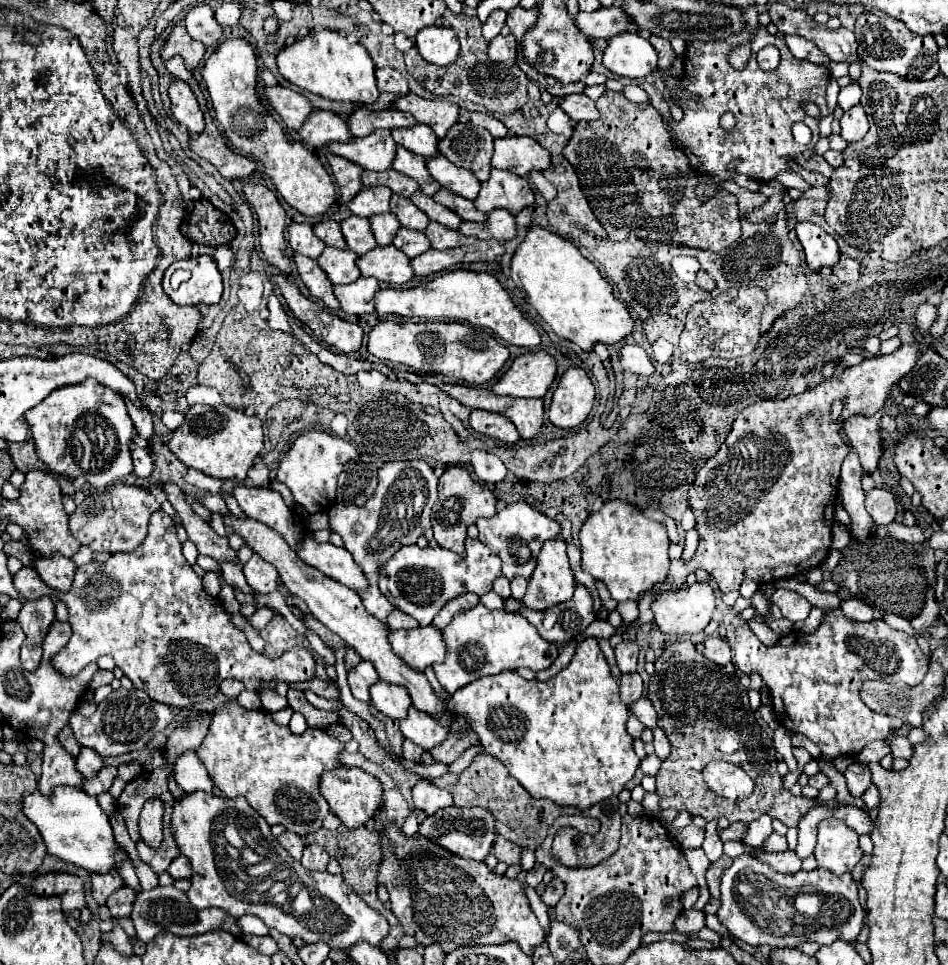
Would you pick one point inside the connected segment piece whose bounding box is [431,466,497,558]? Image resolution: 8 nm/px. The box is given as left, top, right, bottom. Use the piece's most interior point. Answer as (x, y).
(461, 501)

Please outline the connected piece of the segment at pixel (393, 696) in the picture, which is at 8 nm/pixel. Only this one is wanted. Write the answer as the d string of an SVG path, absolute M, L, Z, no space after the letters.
M375 682L371 686L371 704L393 720L403 720L411 706L411 698L403 686L395 686L389 682Z

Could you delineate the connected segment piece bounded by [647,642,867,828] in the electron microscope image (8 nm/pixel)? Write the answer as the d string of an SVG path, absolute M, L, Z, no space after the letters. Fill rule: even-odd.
M669 642L665 646L661 658L655 662L655 674L651 676L647 696L657 710L657 726L665 730L671 742L671 754L663 760L655 776L661 808L675 808L679 812L687 810L693 816L703 816L707 822L727 818L729 822L751 824L761 814L769 814L771 818L781 820L785 826L795 828L813 806L837 808L847 804L867 810L861 798L855 800L847 792L843 774L827 762L819 764L821 772L827 774L831 786L837 790L835 800L821 802L819 798L809 800L803 796L793 796L783 786L783 778L777 772L777 762L771 762L769 766L763 766L765 762L761 762L763 756L769 760L769 754L763 754L769 752L769 738L761 738L761 728L757 728L757 720L749 708L749 696L743 678L737 672L729 672L725 666L707 660L693 642ZM711 760L725 760L741 766L755 782L753 794L741 802L733 802L709 790L701 776L701 770Z

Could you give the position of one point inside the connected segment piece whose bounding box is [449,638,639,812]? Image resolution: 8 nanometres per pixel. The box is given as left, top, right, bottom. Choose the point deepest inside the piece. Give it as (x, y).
(565, 739)

